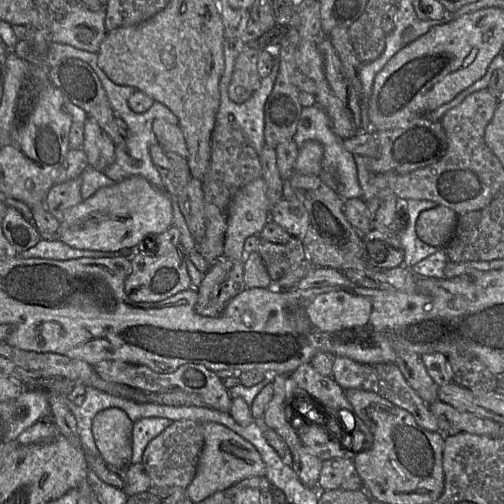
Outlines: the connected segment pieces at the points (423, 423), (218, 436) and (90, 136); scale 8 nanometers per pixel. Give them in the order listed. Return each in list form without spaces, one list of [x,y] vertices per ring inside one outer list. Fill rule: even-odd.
[[[334,356],[333,359],[332,377],[344,390],[354,388],[374,392],[411,413],[419,426],[431,432],[439,432],[438,422],[429,410],[429,404],[408,384],[394,363],[363,364],[342,356]]]
[[[219,423],[200,424],[203,429],[204,445],[199,456],[196,474],[186,487],[187,497],[193,503],[200,502],[216,491],[229,488],[246,478],[266,476],[266,467],[261,455],[250,442]]]
[[[88,117],[84,124],[82,150],[86,153],[88,165],[104,172],[115,158],[115,145],[95,119]]]

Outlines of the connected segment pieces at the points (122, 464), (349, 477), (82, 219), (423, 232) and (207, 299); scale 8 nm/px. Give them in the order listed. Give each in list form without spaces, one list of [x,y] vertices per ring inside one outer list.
[[[106,408],[95,415],[92,434],[106,463],[124,469],[131,464],[132,426],[132,421],[120,408]]]
[[[332,458],[323,461],[317,490],[358,490],[362,486],[352,459]]]
[[[135,175],[100,188],[88,199],[64,211],[58,240],[79,249],[104,252],[136,250],[145,236],[164,232],[172,224],[172,197],[142,176]]]
[[[436,206],[422,211],[415,223],[417,237],[424,243],[443,249],[453,237],[458,214],[450,208]]]
[[[227,257],[215,261],[210,269],[204,274],[204,278],[195,288],[198,298],[195,303],[195,311],[199,315],[207,317],[216,317],[220,315],[227,303],[246,288],[243,280],[244,260],[235,260]]]

